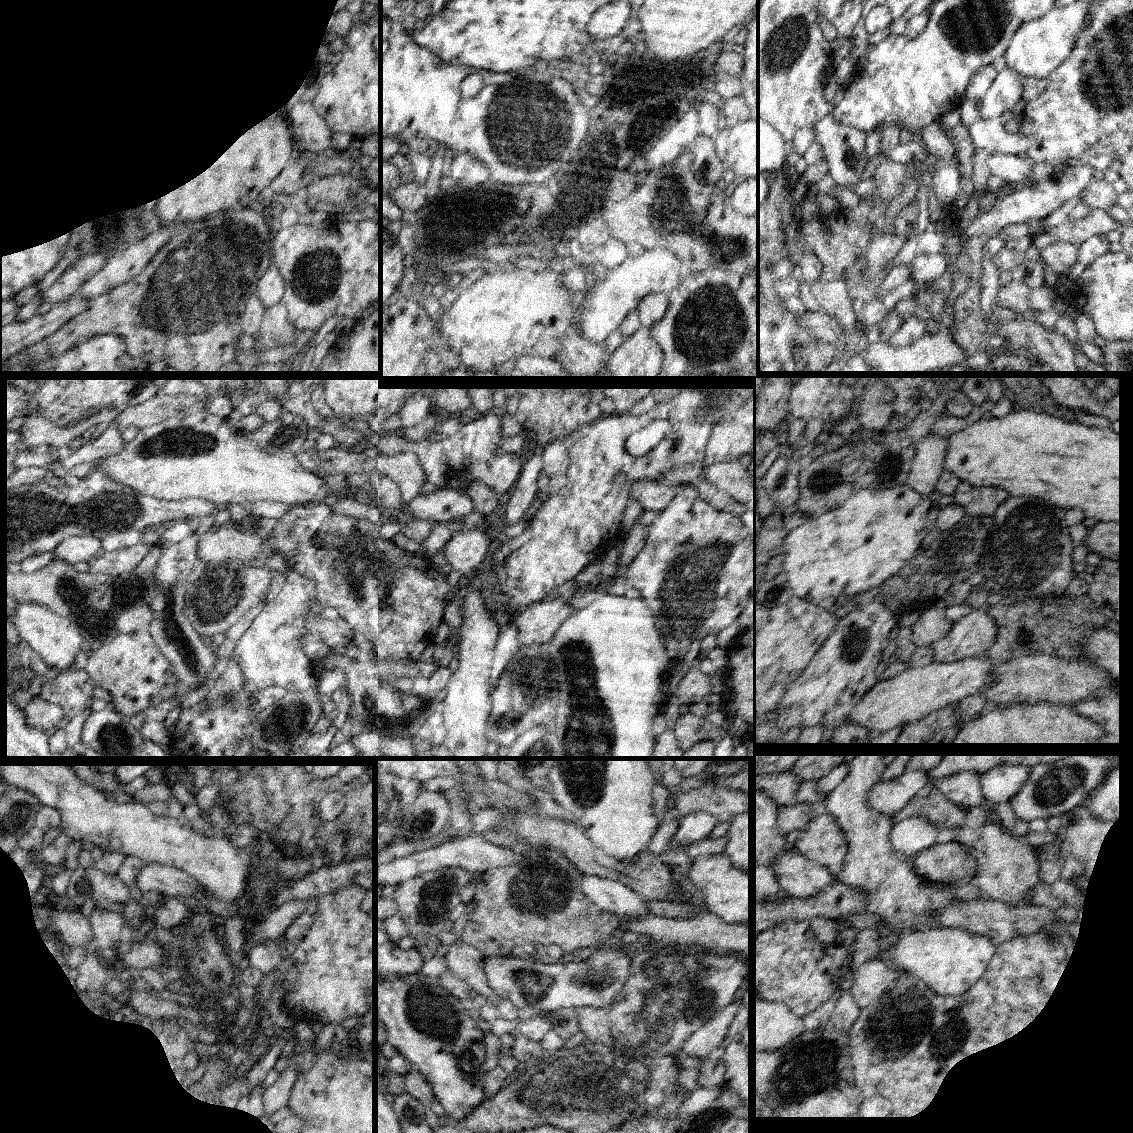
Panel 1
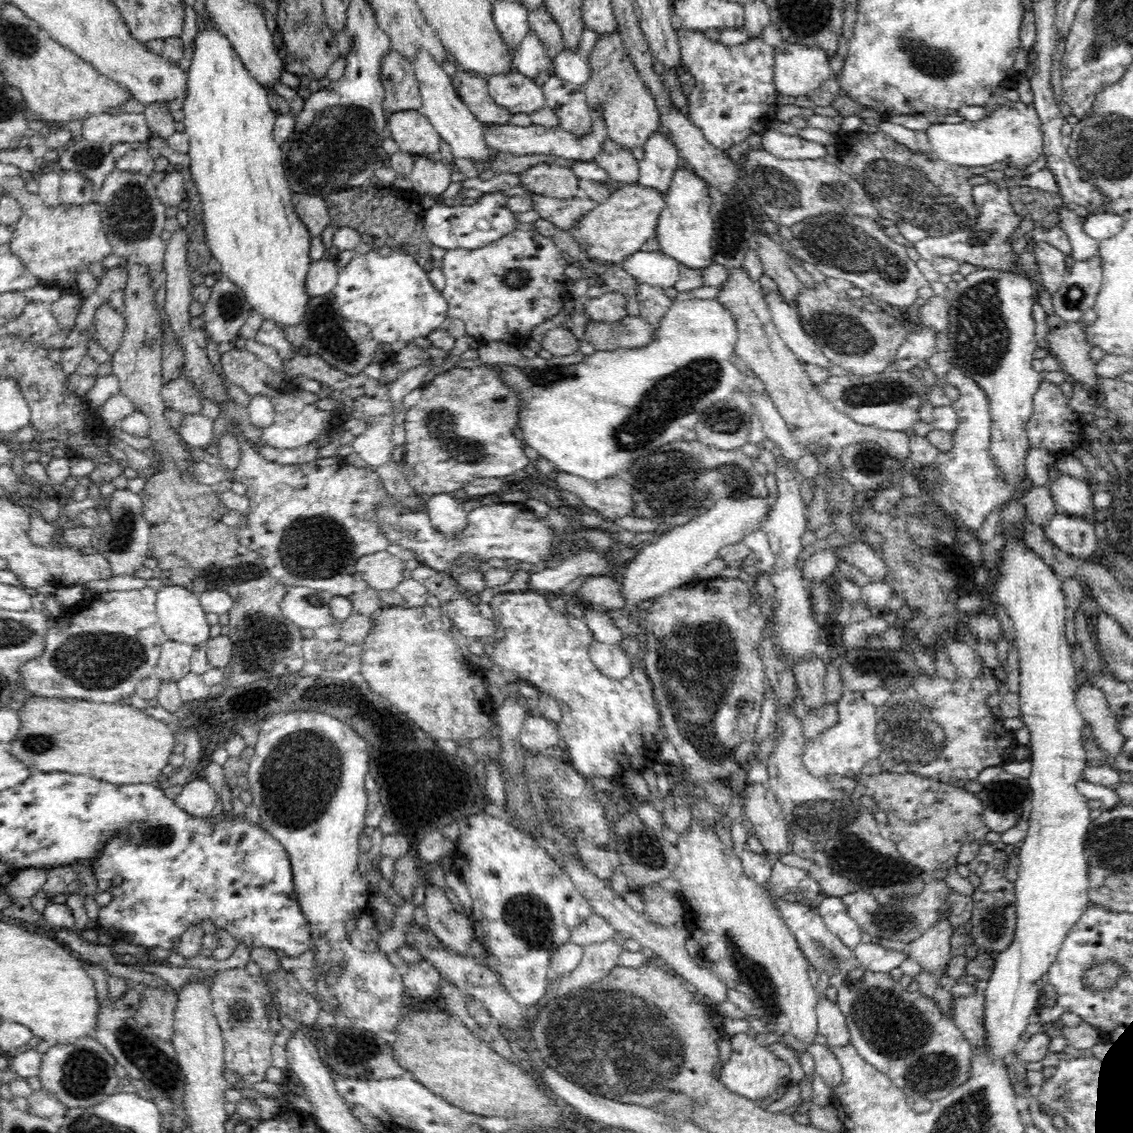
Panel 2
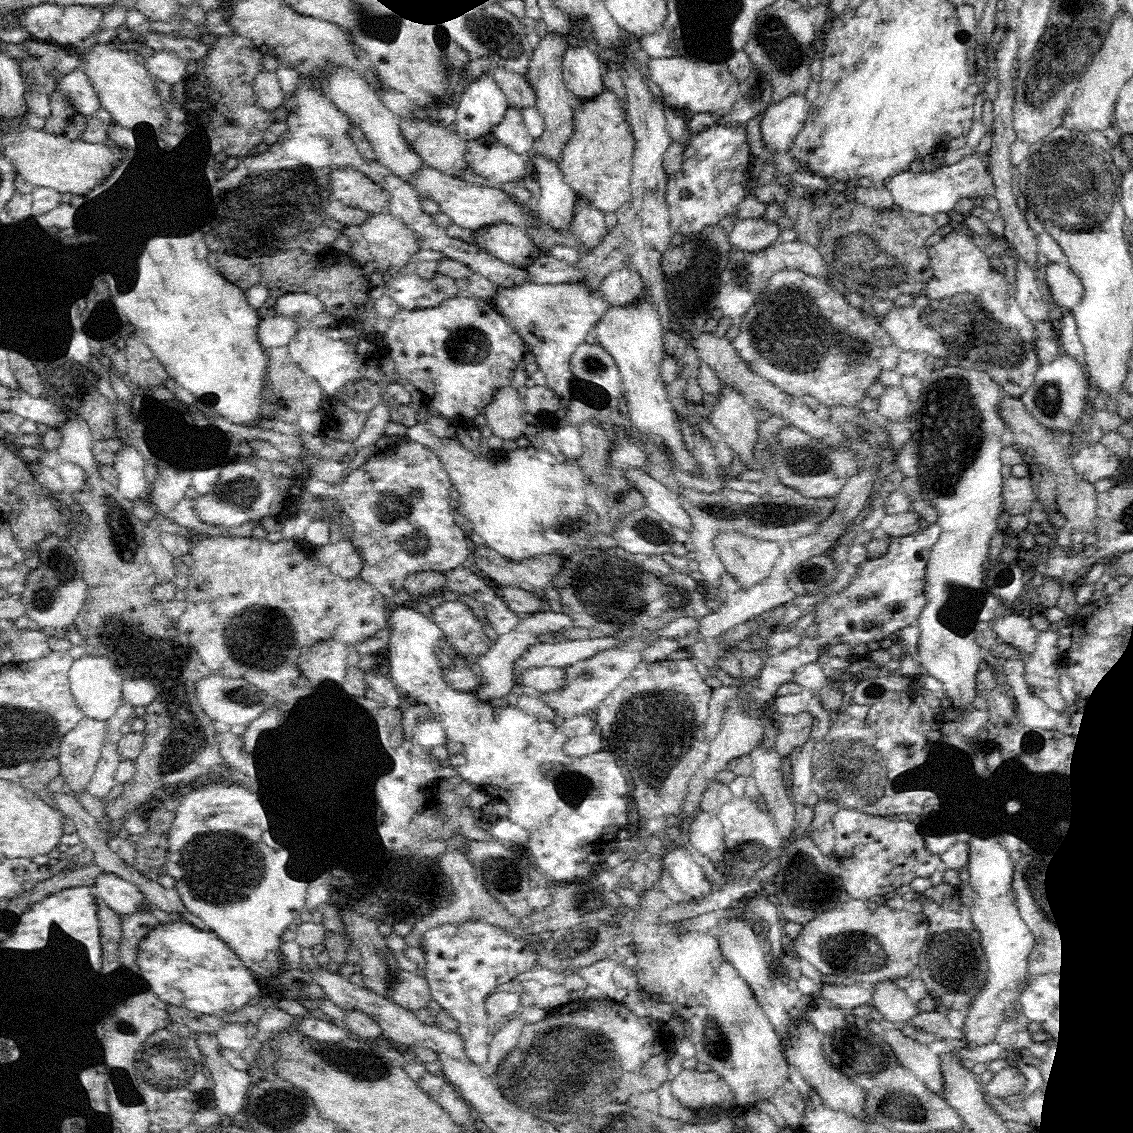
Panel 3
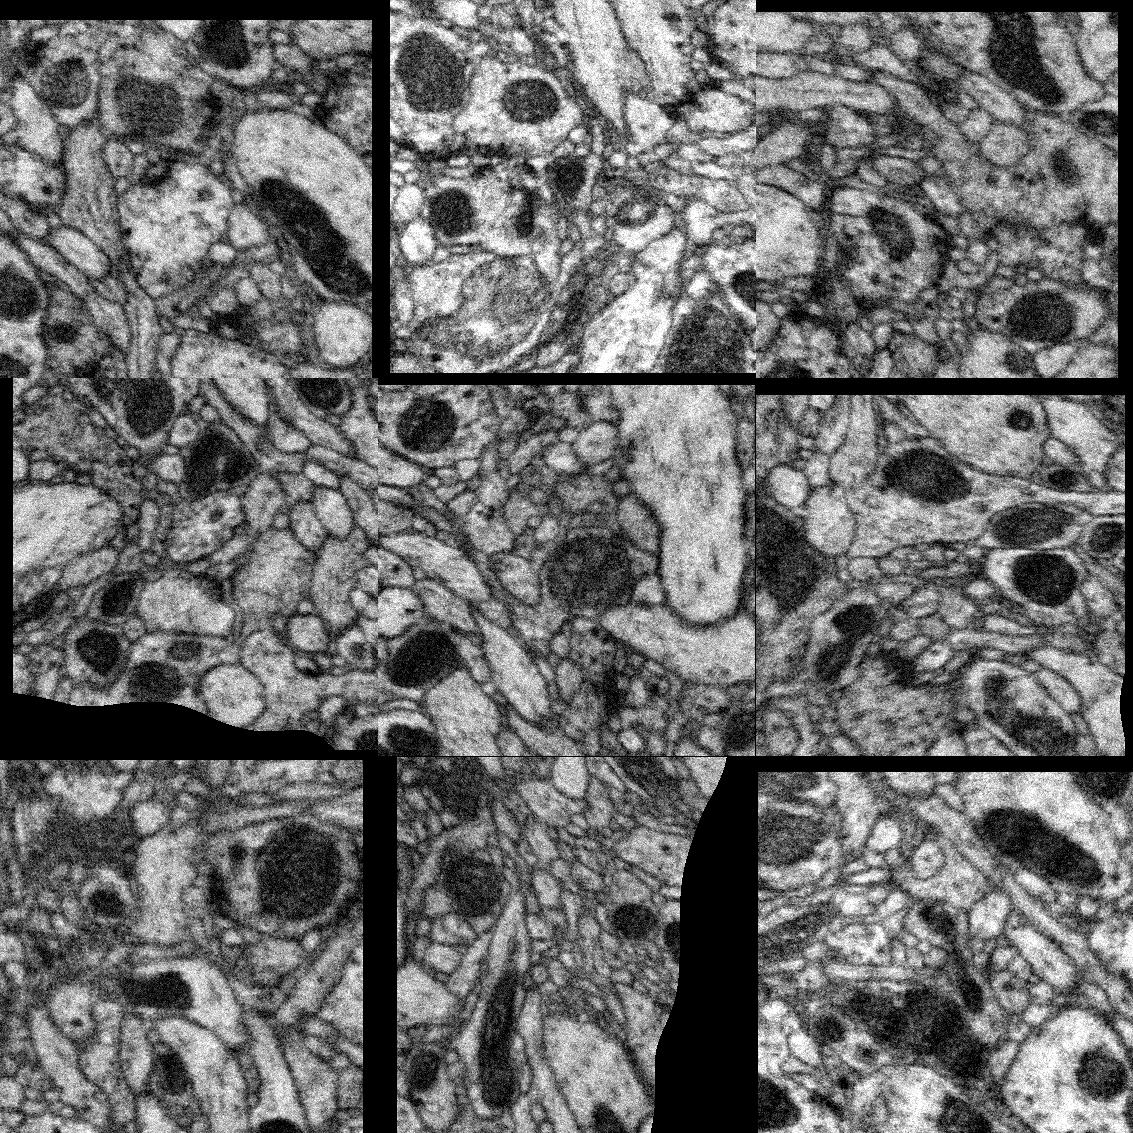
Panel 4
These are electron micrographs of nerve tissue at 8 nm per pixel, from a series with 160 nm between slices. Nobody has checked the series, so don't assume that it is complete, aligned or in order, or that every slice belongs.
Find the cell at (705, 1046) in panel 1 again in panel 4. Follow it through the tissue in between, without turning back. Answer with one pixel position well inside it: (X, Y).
(172, 468)

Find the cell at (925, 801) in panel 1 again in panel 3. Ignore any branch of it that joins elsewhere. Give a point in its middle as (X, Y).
(519, 93)

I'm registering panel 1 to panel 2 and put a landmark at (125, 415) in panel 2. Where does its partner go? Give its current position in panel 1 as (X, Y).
(949, 264)

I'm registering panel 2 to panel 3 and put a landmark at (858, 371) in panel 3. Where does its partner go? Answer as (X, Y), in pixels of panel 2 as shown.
(896, 275)

